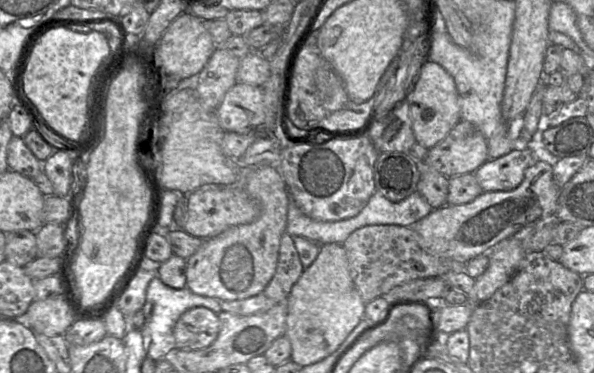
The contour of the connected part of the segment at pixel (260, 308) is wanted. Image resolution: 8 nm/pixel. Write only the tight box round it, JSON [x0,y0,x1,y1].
[219,236,304,316]

